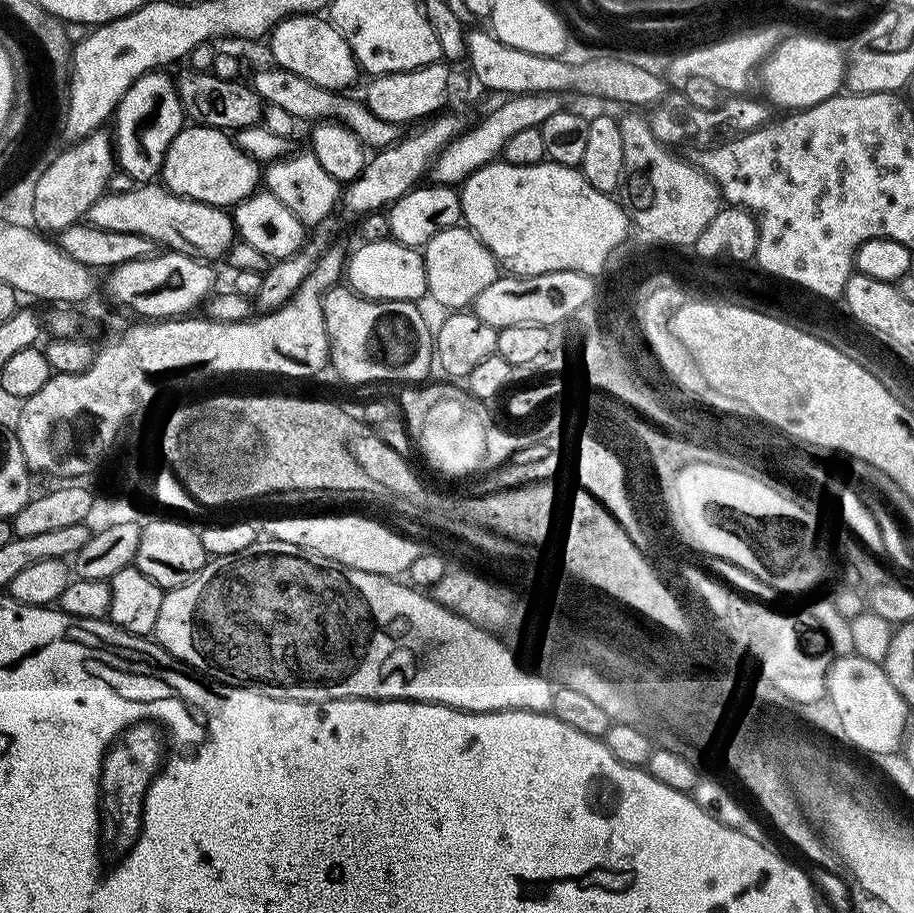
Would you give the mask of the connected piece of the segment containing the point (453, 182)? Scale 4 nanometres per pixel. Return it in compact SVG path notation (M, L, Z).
M527 92L521 96L508 96L505 104L500 104L485 120L477 119L475 124L468 127L460 136L456 136L450 141L436 156L430 167L430 176L435 183L446 184L449 186L459 186L464 183L466 177L474 174L474 170L478 170L482 166L493 163L503 153L506 142L518 134L521 130L530 130L531 128L541 129L543 123L553 114L565 111L569 107L570 100L567 92Z

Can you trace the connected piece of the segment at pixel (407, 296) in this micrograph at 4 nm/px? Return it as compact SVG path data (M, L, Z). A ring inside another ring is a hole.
M397 240L361 243L356 253L347 257L346 284L359 296L368 300L409 300L420 302L428 296L426 266L423 255L415 248L407 248Z

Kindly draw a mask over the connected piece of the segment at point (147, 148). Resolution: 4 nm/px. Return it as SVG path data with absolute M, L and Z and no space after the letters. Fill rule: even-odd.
M157 70L138 78L134 82L134 86L130 86L130 90L126 90L126 94L120 99L120 105L116 107L114 113L116 162L119 171L130 174L130 178L134 182L152 182L159 177L160 167L166 158L166 150L170 150L170 142L174 142L176 135L186 126L184 107L178 98L175 79L171 75L168 77L168 74L167 71Z

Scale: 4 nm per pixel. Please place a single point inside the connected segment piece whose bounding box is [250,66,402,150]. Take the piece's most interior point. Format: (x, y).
(290, 92)

